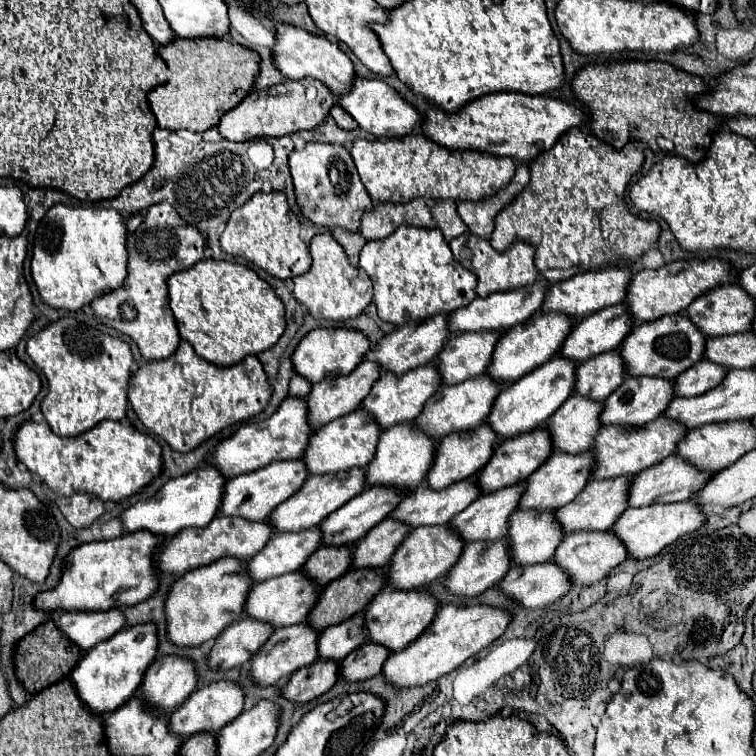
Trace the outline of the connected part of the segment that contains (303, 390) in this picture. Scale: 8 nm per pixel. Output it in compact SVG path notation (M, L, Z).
M294 376L292 380L290 380L290 390L288 390L288 396L298 396L298 398L306 398L308 396L308 392L310 392L310 382L306 382L306 380L302 380L300 376Z

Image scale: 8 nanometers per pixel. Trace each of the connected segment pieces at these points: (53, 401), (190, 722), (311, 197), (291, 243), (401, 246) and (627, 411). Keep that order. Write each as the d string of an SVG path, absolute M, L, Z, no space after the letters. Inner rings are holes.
M60 318L46 326L42 332L30 336L26 344L26 352L32 362L42 370L48 380L48 394L42 400L42 414L50 424L52 432L58 436L78 436L102 420L122 420L128 408L128 380L132 366L132 352L126 342L120 338L112 338L100 330L94 330L76 318Z
M212 682L196 692L192 692L188 696L188 700L176 708L170 718L168 718L168 730L180 738L188 738L200 732L208 732L208 734L218 734L218 730L222 730L222 726L226 726L228 722L232 722L240 712L242 712L242 704L244 704L244 694L242 690L232 684L232 682Z
M310 142L304 150L294 150L288 156L290 172L294 180L294 194L302 214L324 230L344 228L346 232L360 232L362 214L374 208L360 176L354 168L350 152L340 144L320 144Z
M256 192L244 206L230 214L226 230L220 236L220 248L230 256L240 256L252 262L278 280L290 280L306 274L312 266L308 246L300 240L298 232L300 222L290 212L282 192Z
M400 226L396 232L392 232L382 242L366 242L366 246L360 252L360 264L358 264L372 280L374 284L374 302L378 306L378 316L384 322L390 322L394 326L402 326L406 322L422 322L436 314L452 314L460 306L468 306L476 298L476 276L462 268L458 262L454 262L448 242L444 240L440 230L428 230L428 228L416 228L416 226Z
M626 378L622 386L610 394L610 398L604 400L604 410L600 412L600 424L602 426L624 426L624 428L638 428L644 426L646 422L658 418L670 400L674 398L672 392L672 382L662 380L662 378Z

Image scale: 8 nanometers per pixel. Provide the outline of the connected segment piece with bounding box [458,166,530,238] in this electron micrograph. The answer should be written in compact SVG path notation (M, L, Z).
M518 166L512 182L506 188L484 202L458 202L458 214L472 234L490 238L494 232L494 218L526 188L526 184L530 184L530 170L528 166Z

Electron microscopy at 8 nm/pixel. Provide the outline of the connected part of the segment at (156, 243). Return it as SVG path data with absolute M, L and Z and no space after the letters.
M152 204L140 228L128 234L128 276L118 290L112 290L90 304L94 318L126 336L130 336L144 360L170 358L178 348L180 334L168 306L166 280L178 270L194 266L204 258L204 238L196 226L186 224L178 212L166 204Z

